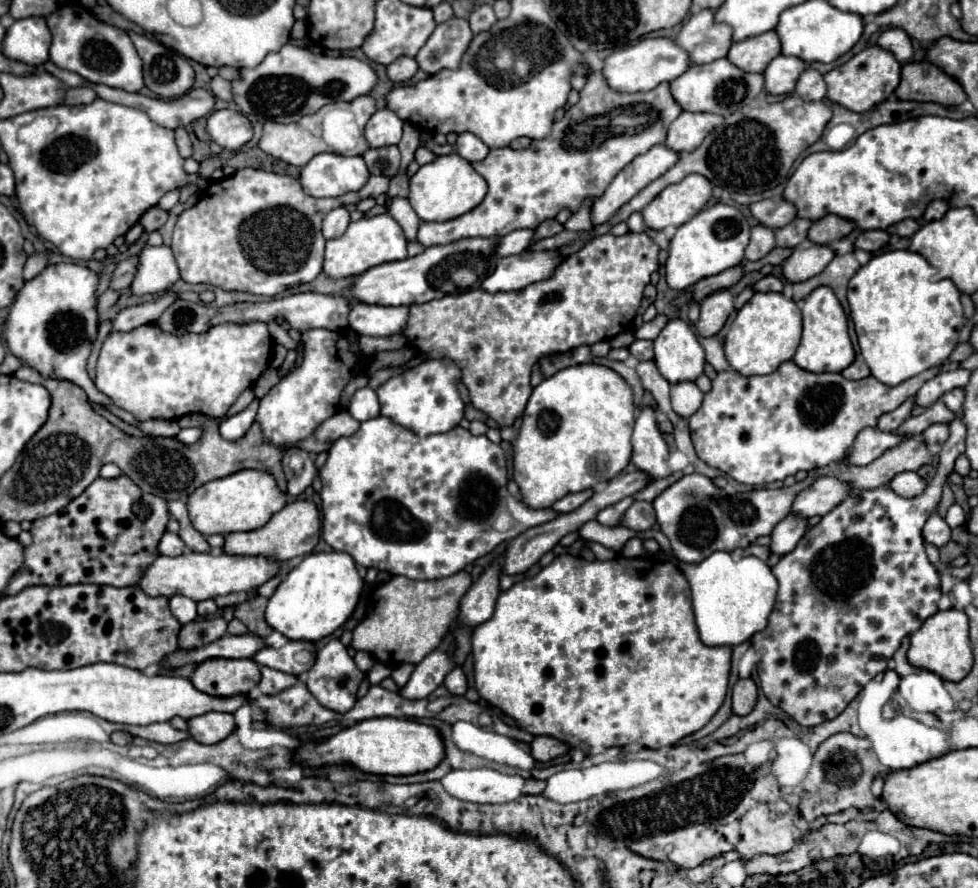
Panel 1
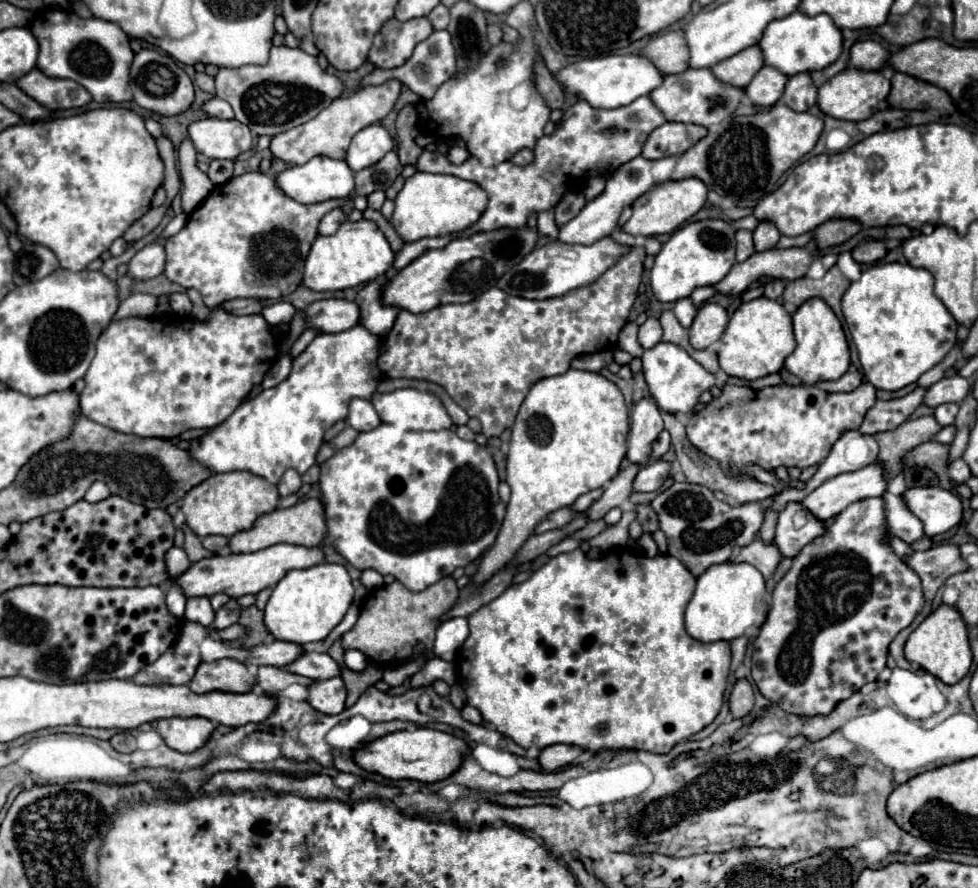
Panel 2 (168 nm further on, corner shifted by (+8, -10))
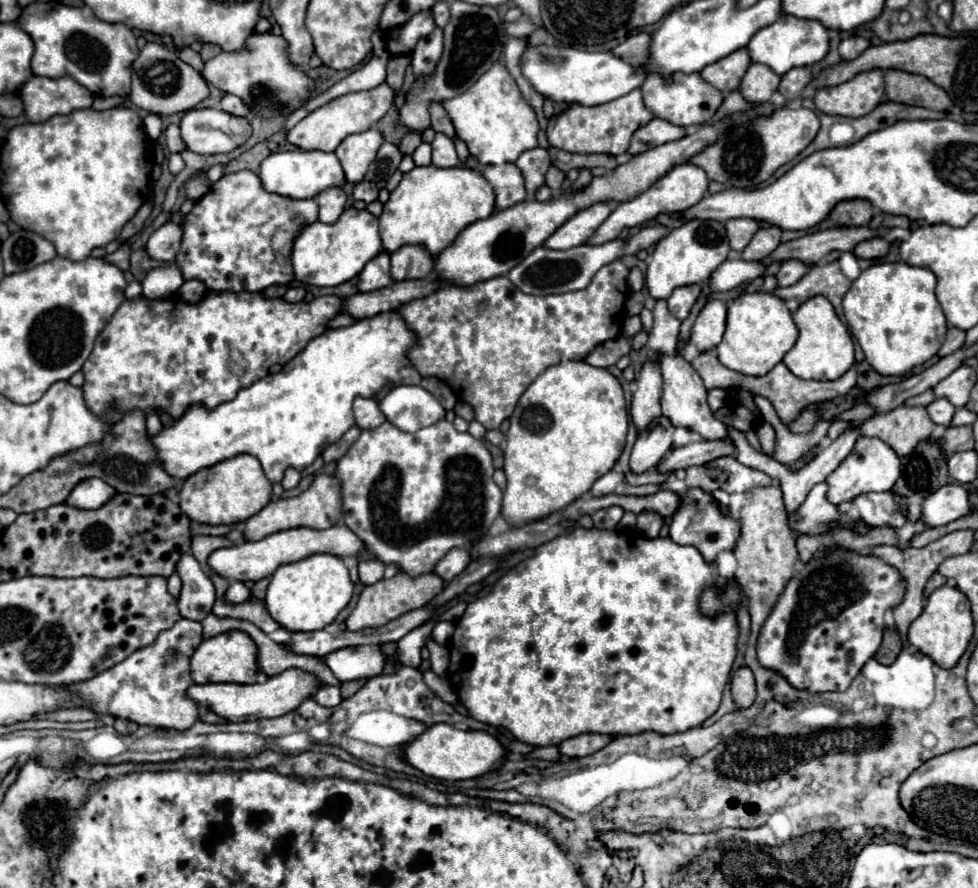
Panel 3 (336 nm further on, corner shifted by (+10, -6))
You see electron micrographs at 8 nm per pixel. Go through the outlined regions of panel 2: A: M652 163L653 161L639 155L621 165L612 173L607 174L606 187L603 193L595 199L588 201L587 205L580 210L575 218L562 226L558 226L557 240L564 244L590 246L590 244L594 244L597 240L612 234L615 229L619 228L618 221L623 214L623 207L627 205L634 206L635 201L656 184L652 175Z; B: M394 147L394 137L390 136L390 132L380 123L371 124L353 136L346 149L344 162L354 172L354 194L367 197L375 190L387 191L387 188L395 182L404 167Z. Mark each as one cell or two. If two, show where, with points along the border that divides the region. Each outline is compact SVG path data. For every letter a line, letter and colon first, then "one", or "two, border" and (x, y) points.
A: one
B: two, border (393, 149), (387, 151), (375, 163), (354, 173)

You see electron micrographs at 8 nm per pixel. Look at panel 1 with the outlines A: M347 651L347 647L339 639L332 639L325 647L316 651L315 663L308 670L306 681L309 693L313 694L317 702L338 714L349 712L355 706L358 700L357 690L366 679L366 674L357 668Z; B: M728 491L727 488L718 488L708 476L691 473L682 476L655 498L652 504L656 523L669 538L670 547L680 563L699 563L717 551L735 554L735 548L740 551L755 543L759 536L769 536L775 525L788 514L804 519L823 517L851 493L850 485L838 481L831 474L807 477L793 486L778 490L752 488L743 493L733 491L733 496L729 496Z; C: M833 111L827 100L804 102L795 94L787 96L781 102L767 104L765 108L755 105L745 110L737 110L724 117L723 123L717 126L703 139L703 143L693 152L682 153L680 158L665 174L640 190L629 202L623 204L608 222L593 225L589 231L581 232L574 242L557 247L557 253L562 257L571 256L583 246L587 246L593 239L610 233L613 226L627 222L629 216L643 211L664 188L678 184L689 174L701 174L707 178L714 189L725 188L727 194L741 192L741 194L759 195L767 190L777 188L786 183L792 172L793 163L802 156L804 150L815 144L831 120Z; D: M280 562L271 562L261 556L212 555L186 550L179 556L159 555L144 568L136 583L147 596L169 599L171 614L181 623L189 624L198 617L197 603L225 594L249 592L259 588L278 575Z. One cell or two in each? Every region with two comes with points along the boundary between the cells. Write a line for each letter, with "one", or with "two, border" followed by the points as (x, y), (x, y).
A: one
B: two, border (816, 477), (793, 498), (789, 507), (790, 513)
C: one
D: two, border (170, 599), (173, 595), (180, 593), (190, 597), (196, 603)

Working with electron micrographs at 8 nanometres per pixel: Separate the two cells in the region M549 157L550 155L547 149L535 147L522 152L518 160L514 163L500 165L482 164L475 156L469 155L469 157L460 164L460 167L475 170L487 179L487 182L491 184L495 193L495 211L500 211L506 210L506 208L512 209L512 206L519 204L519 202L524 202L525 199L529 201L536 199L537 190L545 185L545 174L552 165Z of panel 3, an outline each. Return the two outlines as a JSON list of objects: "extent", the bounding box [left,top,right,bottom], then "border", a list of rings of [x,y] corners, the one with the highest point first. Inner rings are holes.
[{"extent":[514,147,552,201],"border":[[[535,147],[522,152],[514,162],[525,179],[526,199],[529,201],[536,199],[537,190],[545,185],[545,174],[552,165],[549,157],[547,149]]]},{"extent":[460,155,526,211],"border":[[[473,155],[460,164],[481,173],[491,184],[495,193],[495,211],[512,209],[512,206],[526,199],[525,179],[515,163],[500,165],[482,164]]]}]

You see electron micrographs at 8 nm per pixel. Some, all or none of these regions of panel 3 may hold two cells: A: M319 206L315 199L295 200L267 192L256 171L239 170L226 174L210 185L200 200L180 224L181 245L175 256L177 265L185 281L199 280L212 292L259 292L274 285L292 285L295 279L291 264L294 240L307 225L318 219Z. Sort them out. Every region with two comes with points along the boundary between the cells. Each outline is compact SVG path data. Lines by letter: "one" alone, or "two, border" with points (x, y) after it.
A: one

